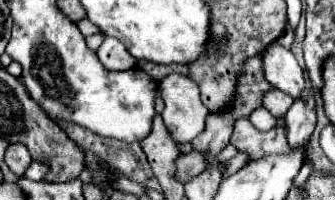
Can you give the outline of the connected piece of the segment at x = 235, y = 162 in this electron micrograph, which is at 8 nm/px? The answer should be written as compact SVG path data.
M237 152L237 156L231 158L229 164L227 164L227 174L235 174L235 172L241 170L247 162L249 162L249 154L247 154L247 152Z

